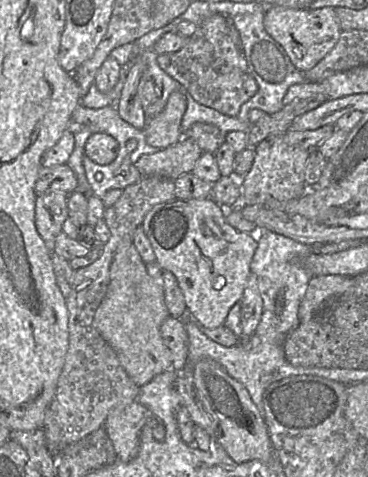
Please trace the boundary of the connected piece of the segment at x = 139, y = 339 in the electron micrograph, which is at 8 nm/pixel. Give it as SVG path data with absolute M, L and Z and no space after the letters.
M132 242L120 245L110 266L107 293L94 315L94 326L115 350L122 367L138 386L172 368L170 350L164 344L160 327L169 317L161 279L152 277Z

